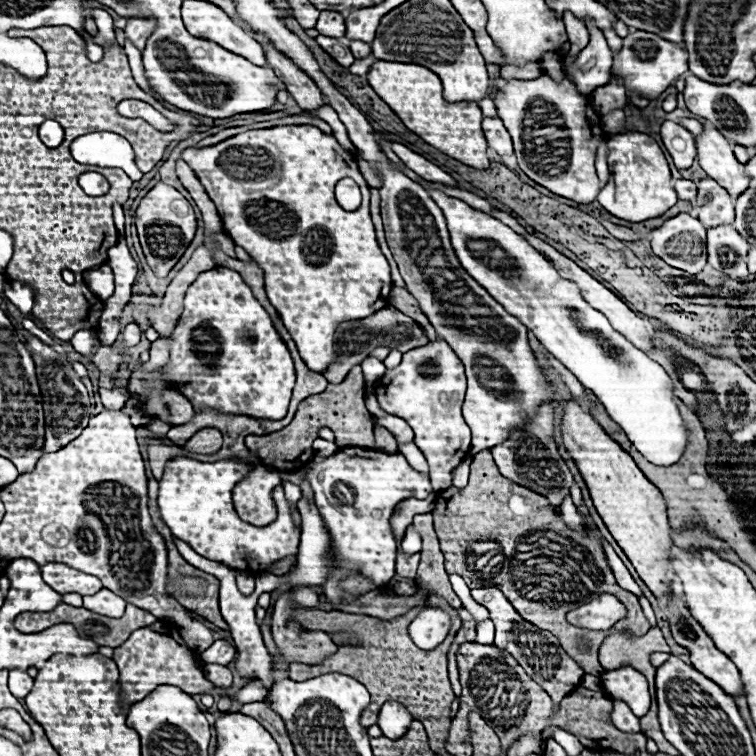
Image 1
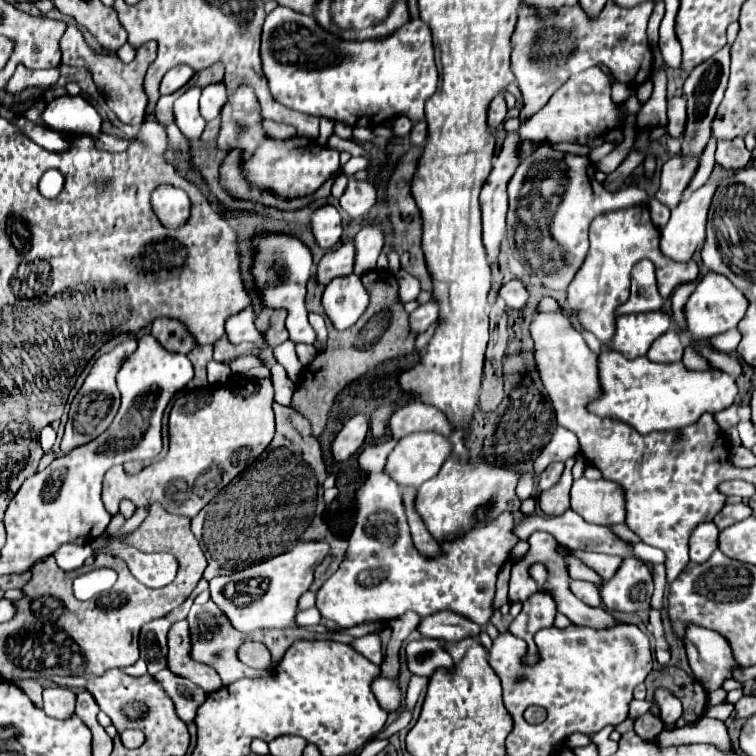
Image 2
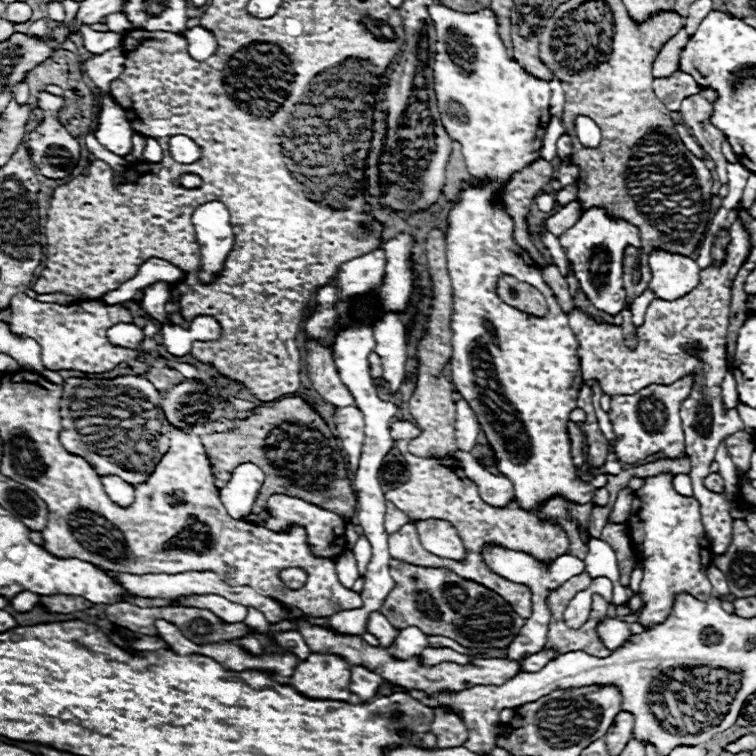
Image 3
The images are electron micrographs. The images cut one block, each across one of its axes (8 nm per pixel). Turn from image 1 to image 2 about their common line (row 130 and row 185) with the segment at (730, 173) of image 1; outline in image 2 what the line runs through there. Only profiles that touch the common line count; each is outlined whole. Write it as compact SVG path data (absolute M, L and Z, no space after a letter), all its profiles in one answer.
M704 184L688 194L678 208L674 208L672 218L662 230L660 238L664 256L676 262L688 262L692 258L694 250L704 242L706 218L716 188L718 184Z

